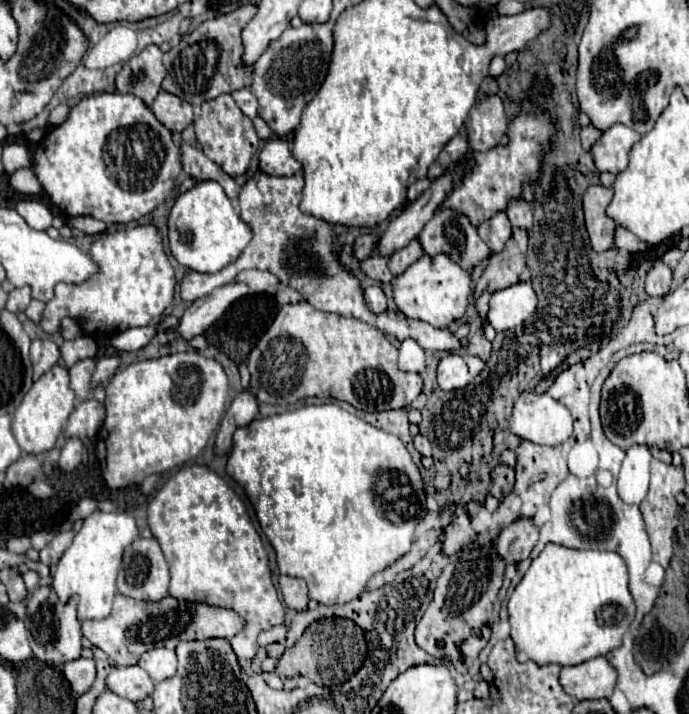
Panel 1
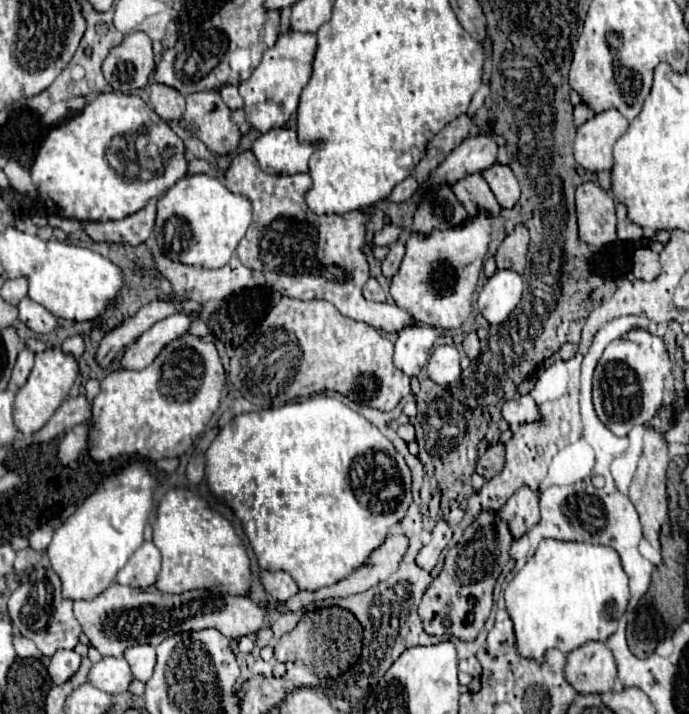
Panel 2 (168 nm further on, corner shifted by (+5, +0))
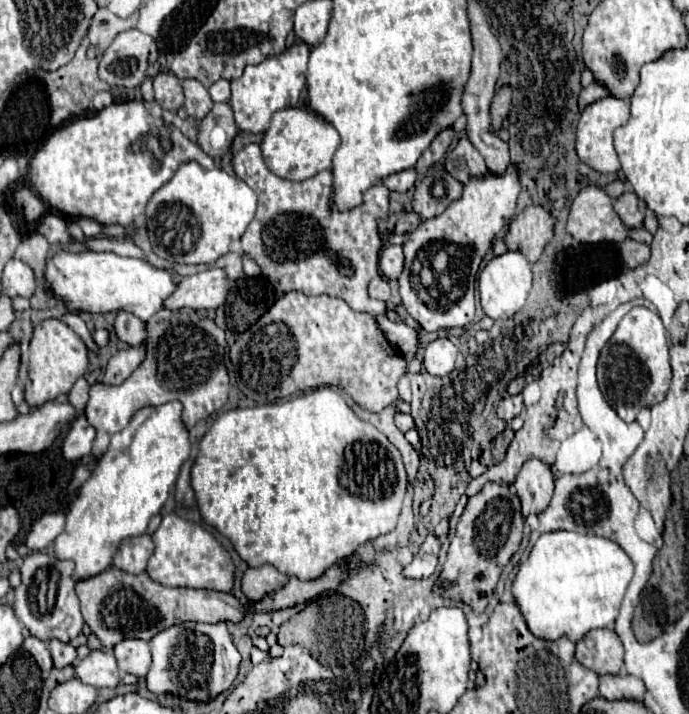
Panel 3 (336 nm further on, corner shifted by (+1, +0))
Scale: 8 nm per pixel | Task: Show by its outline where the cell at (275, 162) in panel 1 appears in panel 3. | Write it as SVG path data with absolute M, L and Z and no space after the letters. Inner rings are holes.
M308 105L280 109L272 115L270 129L264 133L262 153L268 169L290 181L304 181L324 169L332 167L332 157L340 145L340 135L332 123L314 113Z

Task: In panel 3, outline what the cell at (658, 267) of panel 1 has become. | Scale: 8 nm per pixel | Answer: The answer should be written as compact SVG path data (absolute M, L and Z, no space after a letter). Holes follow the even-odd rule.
M626 239L624 243L620 243L620 257L622 257L626 267L634 269L634 267L638 267L650 259L650 247L646 243Z

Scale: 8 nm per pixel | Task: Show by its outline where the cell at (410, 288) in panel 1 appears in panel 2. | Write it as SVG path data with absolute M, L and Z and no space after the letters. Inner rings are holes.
M480 211L476 219L470 219L458 229L438 231L430 237L412 233L406 243L406 255L400 271L390 283L390 295L394 297L396 305L406 309L418 323L438 329L460 327L470 315L472 295L488 251L490 229L492 217Z

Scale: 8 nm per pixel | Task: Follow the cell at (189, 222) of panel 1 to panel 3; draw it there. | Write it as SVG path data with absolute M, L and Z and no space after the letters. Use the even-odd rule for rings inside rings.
M196 161L182 163L146 205L152 249L170 263L210 265L230 251L232 241L242 237L246 225L254 219L254 209L256 193L242 179L218 167L204 169Z

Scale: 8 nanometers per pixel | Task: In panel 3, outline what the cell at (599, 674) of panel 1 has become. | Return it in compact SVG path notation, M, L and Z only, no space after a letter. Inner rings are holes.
M592 629L576 643L578 663L594 673L618 673L624 659L620 637L612 629Z

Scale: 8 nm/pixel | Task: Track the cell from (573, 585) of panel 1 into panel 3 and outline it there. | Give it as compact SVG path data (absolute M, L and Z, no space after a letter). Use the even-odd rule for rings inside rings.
M550 531L540 535L528 559L520 565L512 581L512 595L534 635L550 641L566 635L572 641L580 641L590 629L614 627L632 575L634 565L616 541L570 531Z

